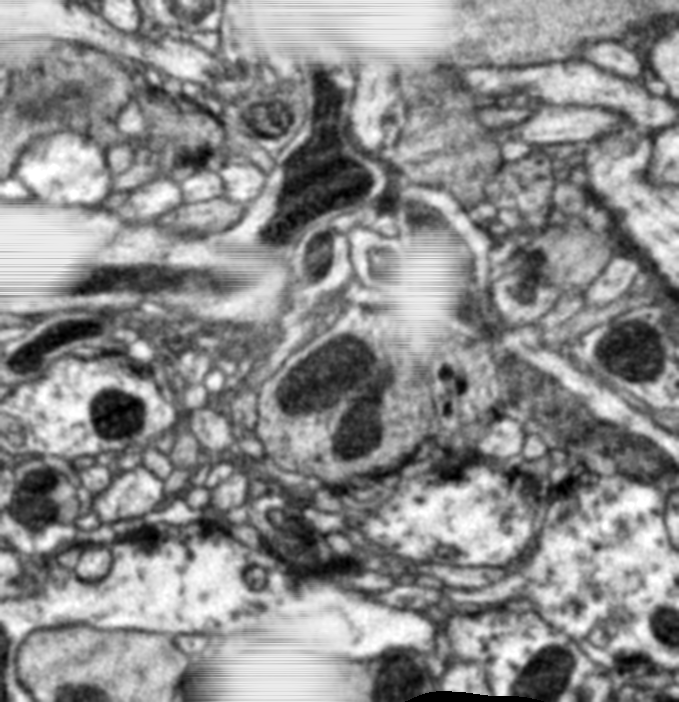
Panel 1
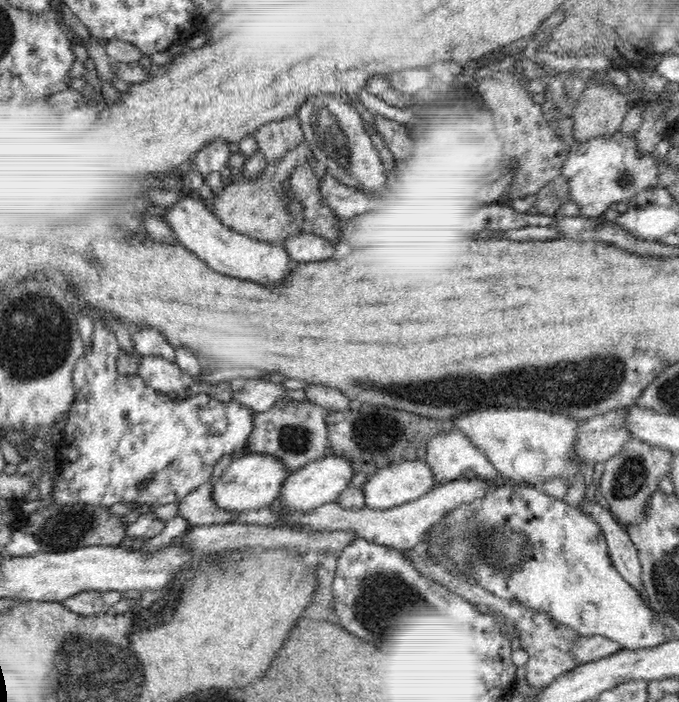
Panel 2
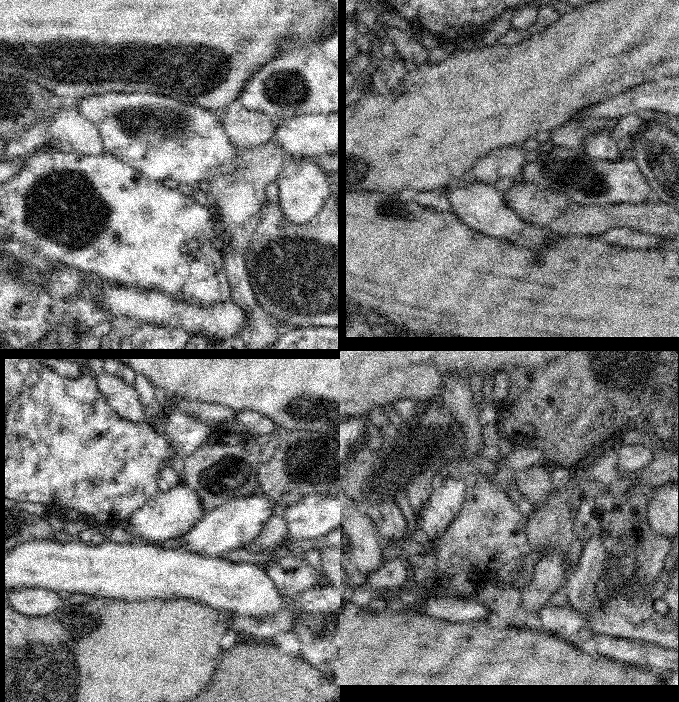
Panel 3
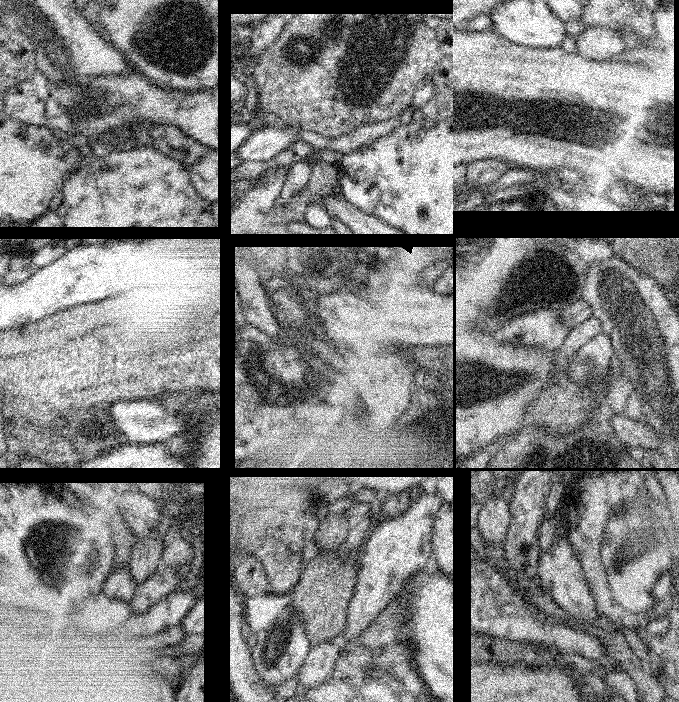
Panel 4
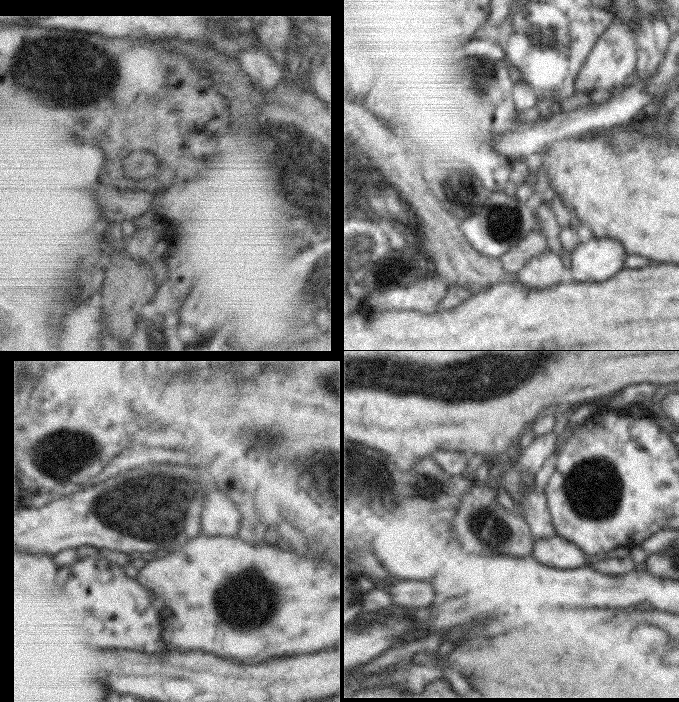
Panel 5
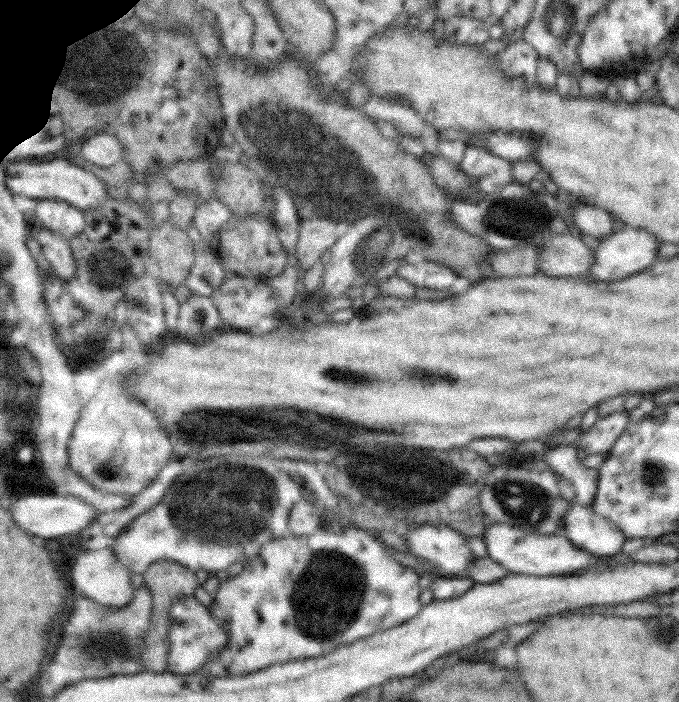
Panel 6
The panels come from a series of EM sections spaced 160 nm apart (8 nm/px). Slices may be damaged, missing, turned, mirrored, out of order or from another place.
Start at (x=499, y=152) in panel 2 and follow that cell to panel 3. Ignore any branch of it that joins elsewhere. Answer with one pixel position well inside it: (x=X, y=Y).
(x=447, y=500)

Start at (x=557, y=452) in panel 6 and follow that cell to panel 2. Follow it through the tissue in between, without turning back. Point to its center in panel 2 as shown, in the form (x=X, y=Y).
(x=257, y=395)

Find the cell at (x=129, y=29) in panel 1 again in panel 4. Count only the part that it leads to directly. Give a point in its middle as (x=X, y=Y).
(x=560, y=569)

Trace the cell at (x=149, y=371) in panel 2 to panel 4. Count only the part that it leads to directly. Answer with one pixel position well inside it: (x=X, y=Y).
(x=143, y=513)

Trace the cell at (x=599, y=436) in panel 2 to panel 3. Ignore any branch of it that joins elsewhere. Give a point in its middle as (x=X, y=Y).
(x=248, y=128)

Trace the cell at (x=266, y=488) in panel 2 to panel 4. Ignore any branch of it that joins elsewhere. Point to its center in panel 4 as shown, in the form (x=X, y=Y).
(x=101, y=616)

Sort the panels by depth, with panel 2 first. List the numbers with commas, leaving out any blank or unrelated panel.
2, 3, 6, 5, 4, 1

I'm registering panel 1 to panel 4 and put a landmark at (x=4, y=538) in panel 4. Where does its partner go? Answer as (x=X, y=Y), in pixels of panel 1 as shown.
(x=72, y=398)

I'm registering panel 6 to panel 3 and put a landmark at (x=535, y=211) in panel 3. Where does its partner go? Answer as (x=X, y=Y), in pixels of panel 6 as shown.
(x=541, y=258)

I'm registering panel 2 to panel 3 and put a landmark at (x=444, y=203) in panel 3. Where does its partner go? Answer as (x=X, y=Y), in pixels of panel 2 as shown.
(x=139, y=212)

